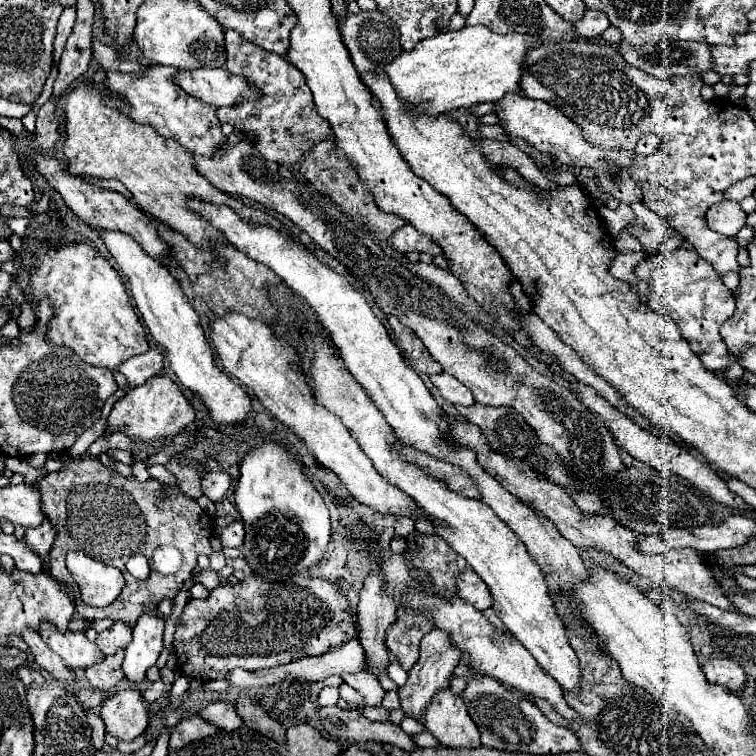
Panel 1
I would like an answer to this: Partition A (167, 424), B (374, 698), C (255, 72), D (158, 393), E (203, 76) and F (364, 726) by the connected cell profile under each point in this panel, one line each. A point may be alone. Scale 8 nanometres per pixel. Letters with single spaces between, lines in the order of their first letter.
A D
B
C
E
F

